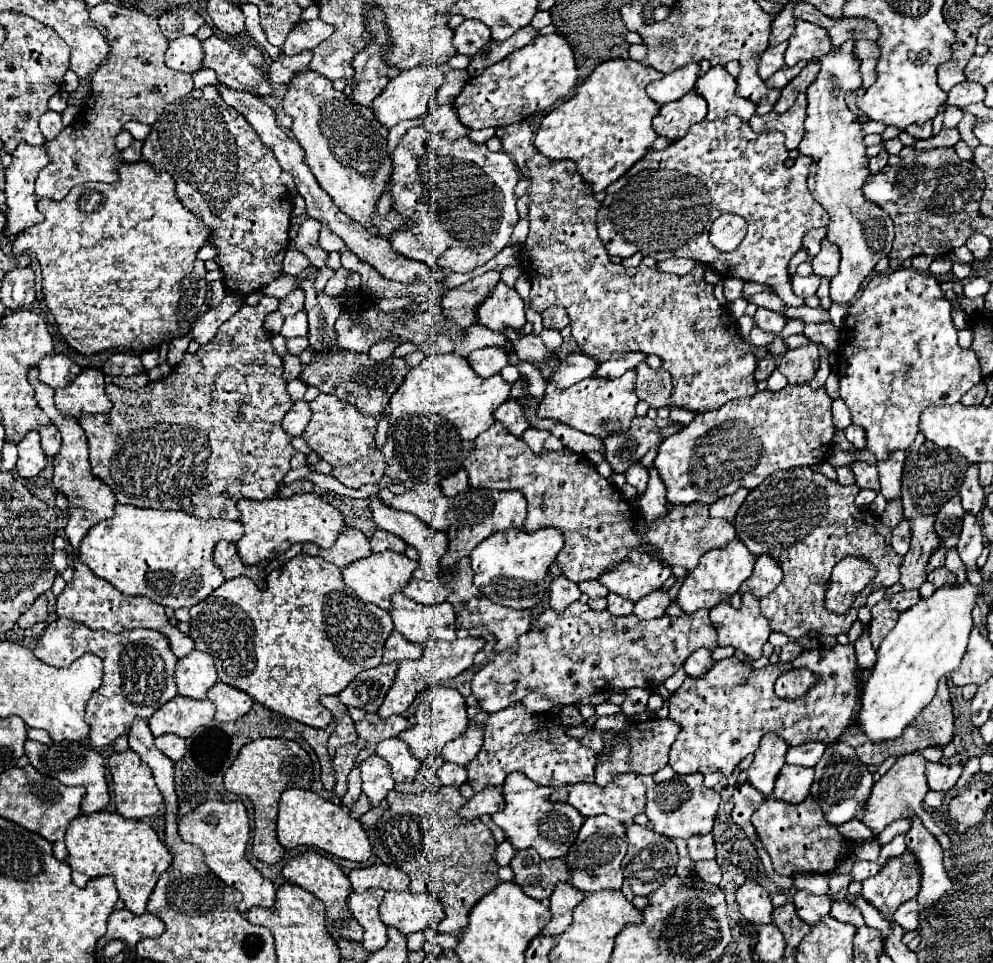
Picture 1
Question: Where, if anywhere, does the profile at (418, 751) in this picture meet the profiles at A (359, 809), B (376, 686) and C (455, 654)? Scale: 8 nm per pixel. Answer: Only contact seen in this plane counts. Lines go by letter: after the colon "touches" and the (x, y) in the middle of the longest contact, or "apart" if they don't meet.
A: apart
B: apart
C: touches (434, 685)

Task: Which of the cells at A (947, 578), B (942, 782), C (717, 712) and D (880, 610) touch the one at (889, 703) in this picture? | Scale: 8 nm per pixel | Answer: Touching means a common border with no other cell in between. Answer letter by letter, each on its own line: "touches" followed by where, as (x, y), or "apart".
A: touches (945, 586)
B: apart
C: touches (861, 692)
D: touches (888, 632)

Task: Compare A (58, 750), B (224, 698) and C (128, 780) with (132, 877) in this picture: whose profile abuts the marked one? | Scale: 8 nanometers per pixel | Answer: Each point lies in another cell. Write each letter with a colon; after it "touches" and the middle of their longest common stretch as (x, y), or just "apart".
A: touches (92, 813)
B: apart
C: touches (127, 817)

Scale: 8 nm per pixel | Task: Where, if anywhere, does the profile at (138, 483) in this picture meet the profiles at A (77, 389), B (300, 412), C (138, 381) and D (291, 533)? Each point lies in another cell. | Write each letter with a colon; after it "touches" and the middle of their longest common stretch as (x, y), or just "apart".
A: touches (99, 412)
B: touches (283, 419)
C: touches (129, 389)
D: touches (250, 498)

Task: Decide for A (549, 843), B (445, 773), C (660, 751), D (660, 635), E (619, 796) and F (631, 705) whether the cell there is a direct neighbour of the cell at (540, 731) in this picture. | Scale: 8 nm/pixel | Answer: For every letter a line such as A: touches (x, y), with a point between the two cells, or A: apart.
A: touches (527, 778)
B: touches (466, 772)
C: touches (593, 768)
D: touches (499, 709)
E: touches (578, 782)
F: apart

